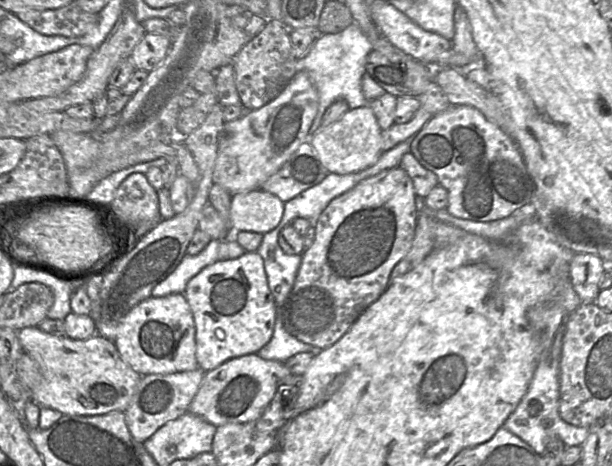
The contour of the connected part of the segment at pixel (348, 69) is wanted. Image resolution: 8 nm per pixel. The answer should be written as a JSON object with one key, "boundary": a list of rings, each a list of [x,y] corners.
{"boundary":[[[353,22],[339,33],[320,34],[308,54],[298,60],[298,72],[305,71],[309,75],[319,99],[318,111],[310,127],[310,136],[321,127],[323,115],[333,102],[343,99],[348,103],[349,109],[367,105],[361,80],[366,73],[367,55],[373,50],[373,46],[366,37],[360,27]]]}

